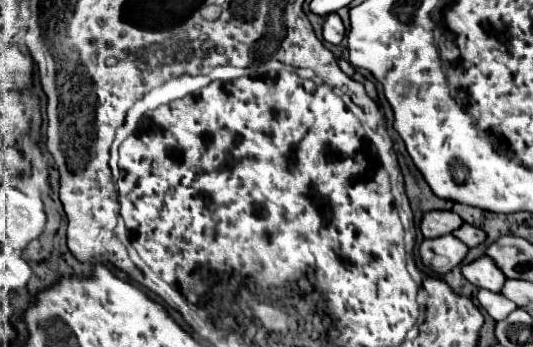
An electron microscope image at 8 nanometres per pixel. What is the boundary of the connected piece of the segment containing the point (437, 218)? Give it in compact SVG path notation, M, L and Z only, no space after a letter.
M446 210L426 212L420 222L420 232L424 238L438 238L444 234L452 234L456 228L460 228L460 224L464 222L454 212L446 212Z

